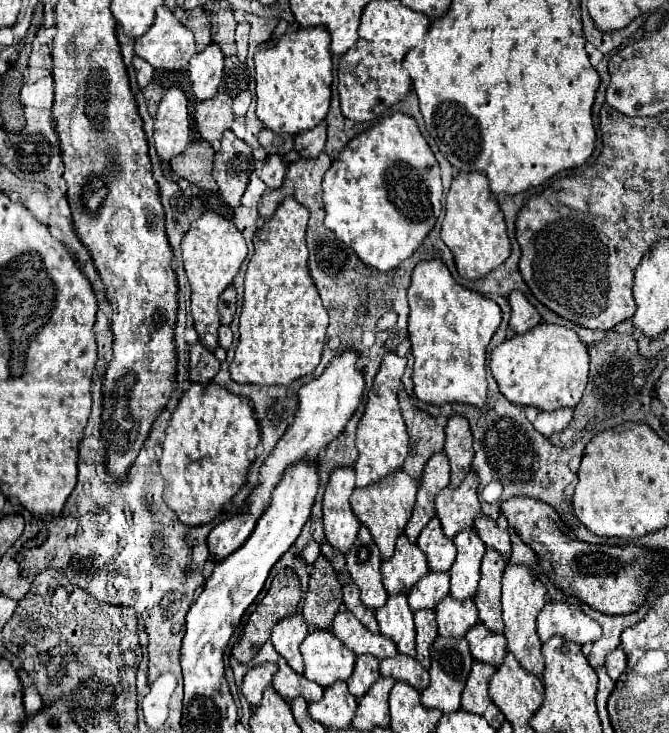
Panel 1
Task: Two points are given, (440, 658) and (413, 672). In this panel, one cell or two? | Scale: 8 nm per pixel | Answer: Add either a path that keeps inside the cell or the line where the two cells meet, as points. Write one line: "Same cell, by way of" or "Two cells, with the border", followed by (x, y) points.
Two cells, with the border (420, 694), (430, 685), (429, 670)

